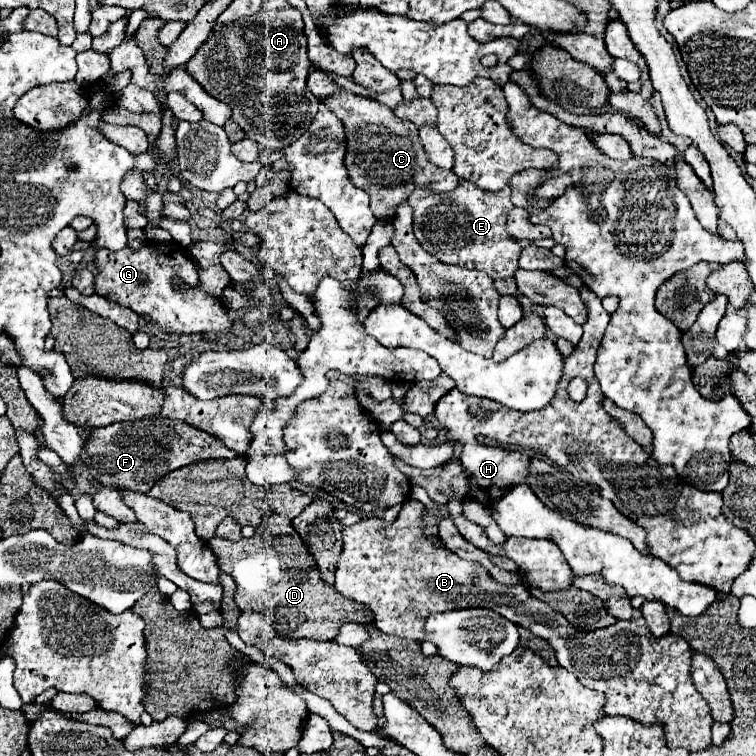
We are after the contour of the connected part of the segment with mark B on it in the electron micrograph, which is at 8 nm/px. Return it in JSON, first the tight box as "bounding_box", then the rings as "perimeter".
{"bounding_box":[334,498,714,752],"perimeter":[[[408,498],[402,504],[402,510],[394,522],[384,522],[384,518],[370,516],[370,518],[364,518],[360,524],[344,528],[344,548],[338,558],[334,588],[346,598],[368,604],[370,610],[374,612],[374,626],[380,632],[390,636],[400,636],[400,638],[412,638],[416,642],[424,642],[424,622],[430,614],[436,614],[436,612],[442,614],[442,612],[462,610],[462,608],[490,608],[502,614],[504,618],[512,620],[514,624],[528,628],[532,634],[544,638],[554,648],[556,660],[562,668],[576,674],[576,678],[586,688],[604,692],[606,716],[626,716],[642,724],[662,722],[666,726],[668,748],[682,746],[688,752],[692,752],[692,750],[702,750],[710,744],[710,726],[714,720],[710,716],[710,708],[706,700],[692,684],[692,676],[690,676],[692,648],[682,636],[664,634],[656,638],[648,630],[644,618],[638,618],[632,622],[618,620],[614,626],[600,628],[594,632],[576,630],[562,614],[556,614],[548,604],[544,604],[542,600],[536,600],[524,582],[518,582],[512,586],[500,584],[478,562],[464,560],[452,550],[448,550],[440,538],[430,540],[424,534],[424,506],[414,498]]]}

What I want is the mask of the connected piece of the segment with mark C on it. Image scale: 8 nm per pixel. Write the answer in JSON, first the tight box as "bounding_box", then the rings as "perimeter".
{"bounding_box":[326,90,458,220],"perimeter":[[[338,90],[326,98],[328,108],[346,126],[346,168],[352,182],[370,196],[370,206],[376,218],[390,220],[398,202],[406,200],[416,188],[430,188],[434,192],[448,192],[458,186],[454,170],[440,170],[428,162],[422,144],[418,142],[418,128],[408,120],[400,120],[392,110],[372,98]]]}

